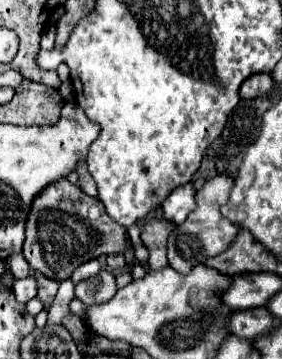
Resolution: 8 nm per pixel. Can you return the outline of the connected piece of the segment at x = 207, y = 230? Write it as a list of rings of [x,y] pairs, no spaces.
[[[218,175],[208,179],[204,187],[196,193],[198,207],[194,209],[194,213],[188,215],[188,219],[182,225],[178,225],[176,231],[168,237],[168,263],[178,273],[188,273],[194,265],[204,263],[208,257],[216,257],[218,253],[224,253],[234,243],[236,235],[240,233],[240,227],[224,219],[220,213],[220,207],[230,197],[232,185],[234,185],[234,179],[228,175]]]

